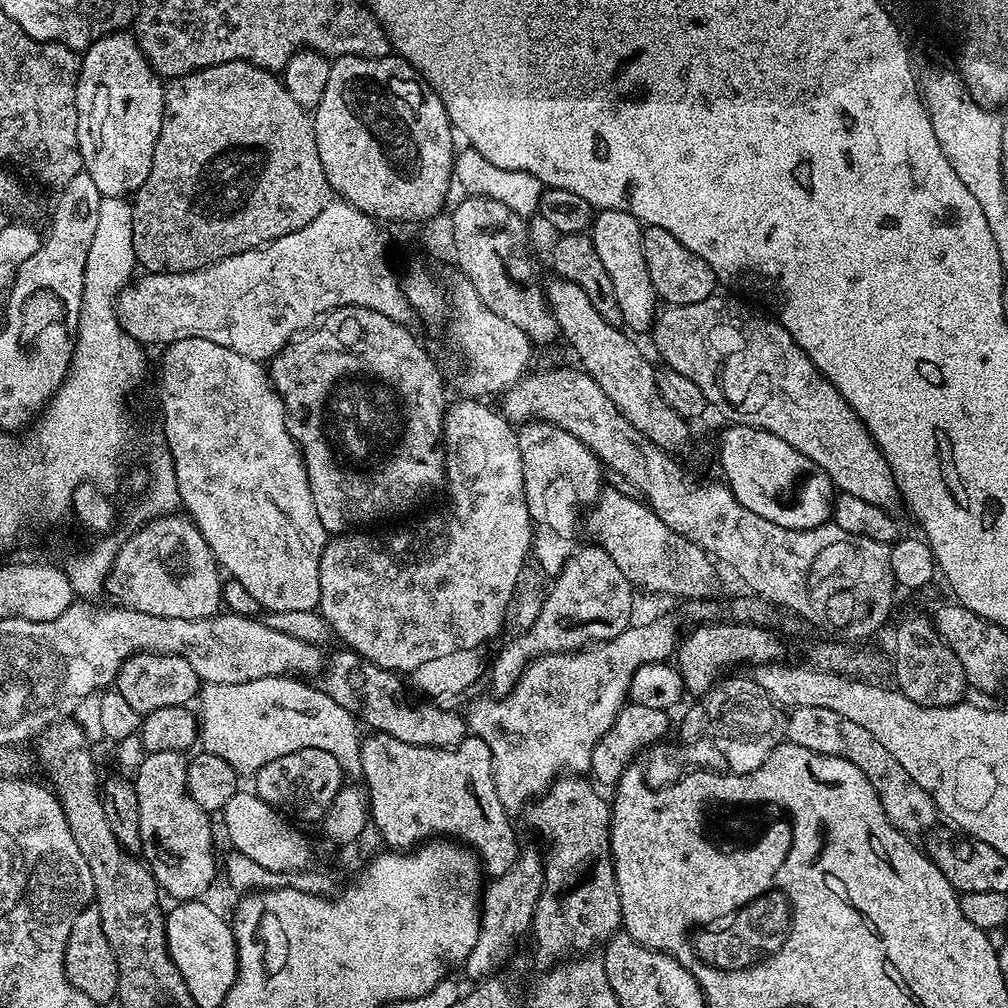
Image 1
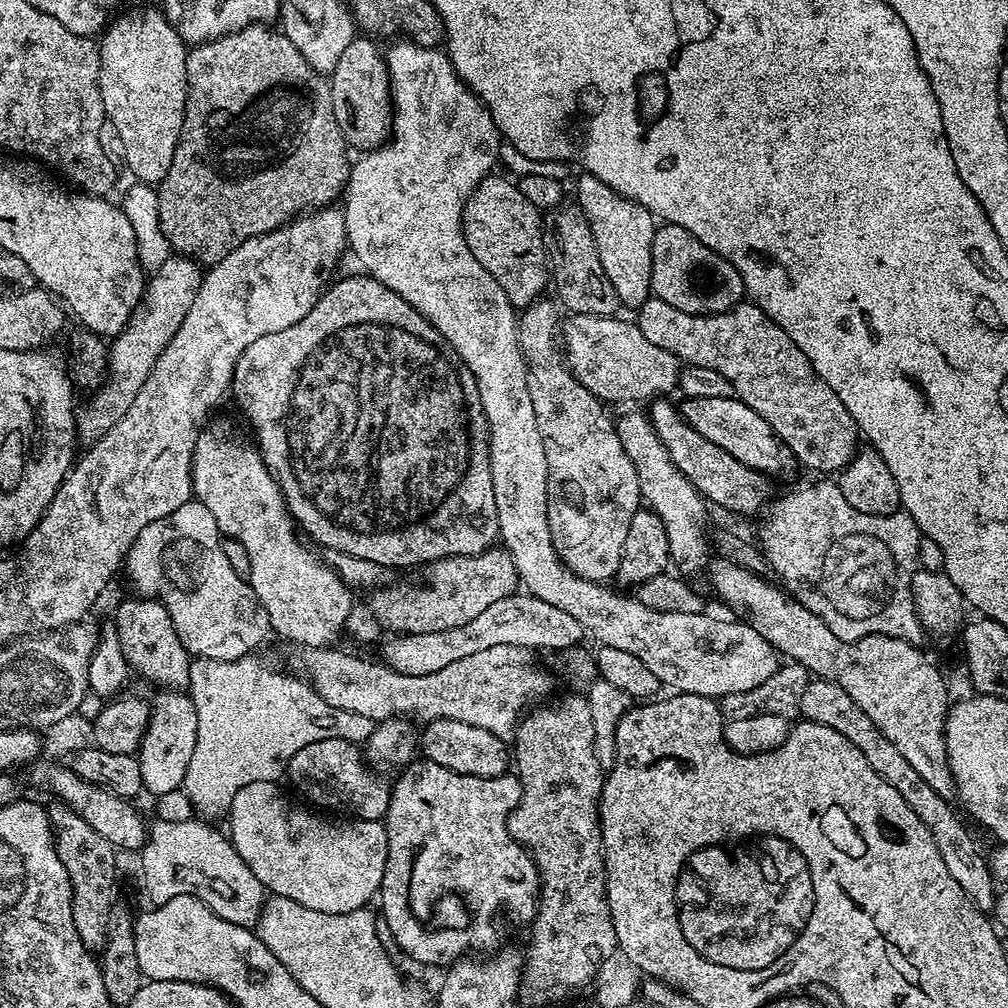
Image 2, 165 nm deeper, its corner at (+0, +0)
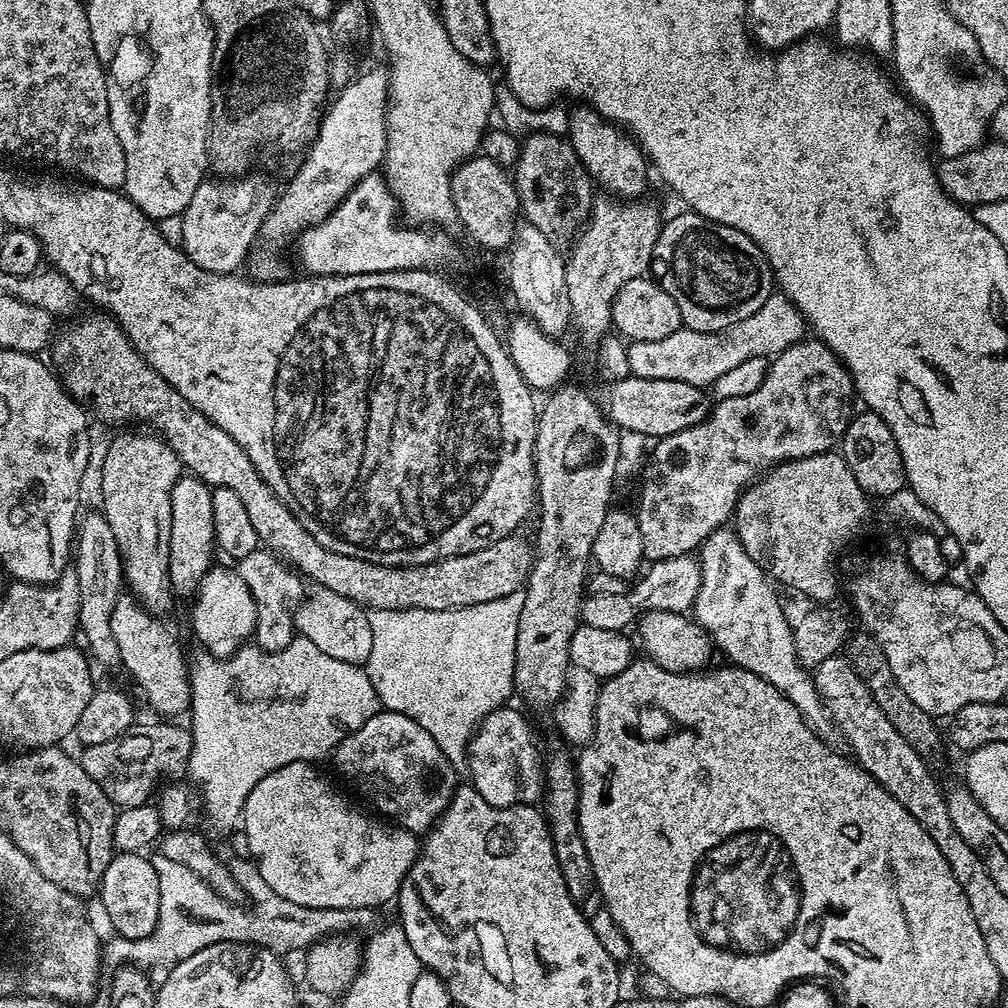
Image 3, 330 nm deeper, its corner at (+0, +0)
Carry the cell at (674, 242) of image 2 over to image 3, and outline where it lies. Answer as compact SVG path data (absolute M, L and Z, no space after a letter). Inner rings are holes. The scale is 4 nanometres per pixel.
M683 211L663 221L658 234L659 248L654 256L657 265L664 264L664 269L658 275L658 283L666 290L666 294L670 294L670 298L674 298L683 327L695 332L717 332L726 326L734 326L734 322L742 318L750 318L750 314L754 314L754 310L758 310L758 306L762 306L762 302L766 302L774 292L768 259L750 238L746 238L746 234L724 224L713 224L697 212Z

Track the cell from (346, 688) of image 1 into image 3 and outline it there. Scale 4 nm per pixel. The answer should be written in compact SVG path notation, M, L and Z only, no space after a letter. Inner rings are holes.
M503 706L498 709L493 710L492 713L488 713L484 716L479 727L475 732L472 733L472 738L467 746L467 765L466 772L472 775L472 780L470 780L471 787L478 790L478 794L482 794L482 798L486 798L486 802L490 802L490 806L495 808L509 808L515 804L530 804L535 805L537 801L541 799L544 777L542 775L542 756L540 760L540 748L536 745L536 736L532 733L532 728L528 725L528 720L519 712L516 708L510 708L511 706Z

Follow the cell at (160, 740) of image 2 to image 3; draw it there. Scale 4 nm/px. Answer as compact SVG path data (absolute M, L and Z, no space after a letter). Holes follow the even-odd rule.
M121 594L114 606L114 614L110 617L110 631L114 634L114 642L118 642L118 654L120 664L126 671L132 672L138 687L144 691L148 704L156 712L161 712L164 718L176 718L179 712L187 713L192 706L192 682L190 679L190 666L185 660L184 652L176 641L176 636L164 625L161 617L153 616L152 613L140 605L136 597L131 594Z

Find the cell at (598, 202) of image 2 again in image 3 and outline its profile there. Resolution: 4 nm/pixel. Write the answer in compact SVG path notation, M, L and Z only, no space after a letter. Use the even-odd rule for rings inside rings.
M578 106L568 120L566 138L587 170L589 176L609 195L619 199L637 199L644 194L646 176L650 168L640 145L617 125L597 114L592 108Z

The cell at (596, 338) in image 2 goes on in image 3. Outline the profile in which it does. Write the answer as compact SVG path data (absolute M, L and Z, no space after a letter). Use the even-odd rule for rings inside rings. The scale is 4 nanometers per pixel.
M773 294L766 302L762 302L762 306L758 306L758 310L754 310L754 314L750 314L750 318L742 318L734 322L734 326L726 326L717 332L695 332L681 326L674 334L666 334L666 338L658 342L631 341L627 345L629 370L631 375L638 378L666 378L670 382L686 382L704 390L733 366L746 362L746 358L775 358L791 344L800 343L805 336L806 321L799 310L783 294Z

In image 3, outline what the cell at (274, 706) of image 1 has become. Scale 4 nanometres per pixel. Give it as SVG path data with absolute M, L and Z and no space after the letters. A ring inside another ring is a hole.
M297 635L277 652L245 646L233 656L217 659L213 668L207 664L207 659L204 660L192 660L190 664L193 748L186 772L188 776L192 775L191 783L198 789L199 799L200 796L204 799L209 822L220 832L228 832L235 824L237 827L241 823L250 790L254 790L266 774L290 762L316 762L319 756L327 757L342 738L366 726L366 722L370 722L370 718L374 718L382 708L361 665L338 662L338 658L322 654L314 642L302 635Z

